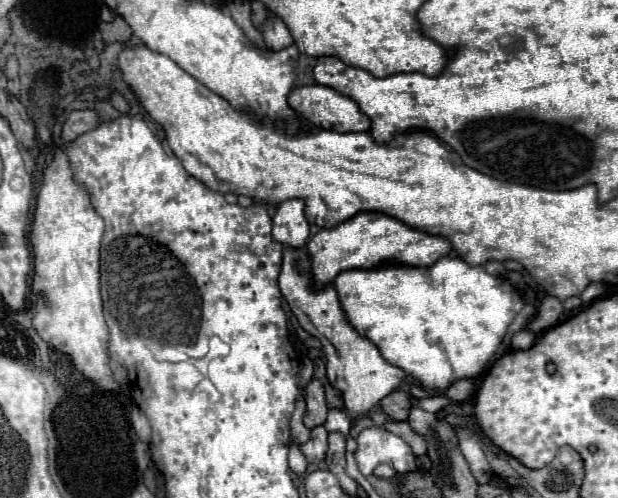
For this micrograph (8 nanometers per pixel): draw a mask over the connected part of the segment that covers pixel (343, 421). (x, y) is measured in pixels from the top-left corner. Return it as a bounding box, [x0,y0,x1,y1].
[323,408,350,436]

